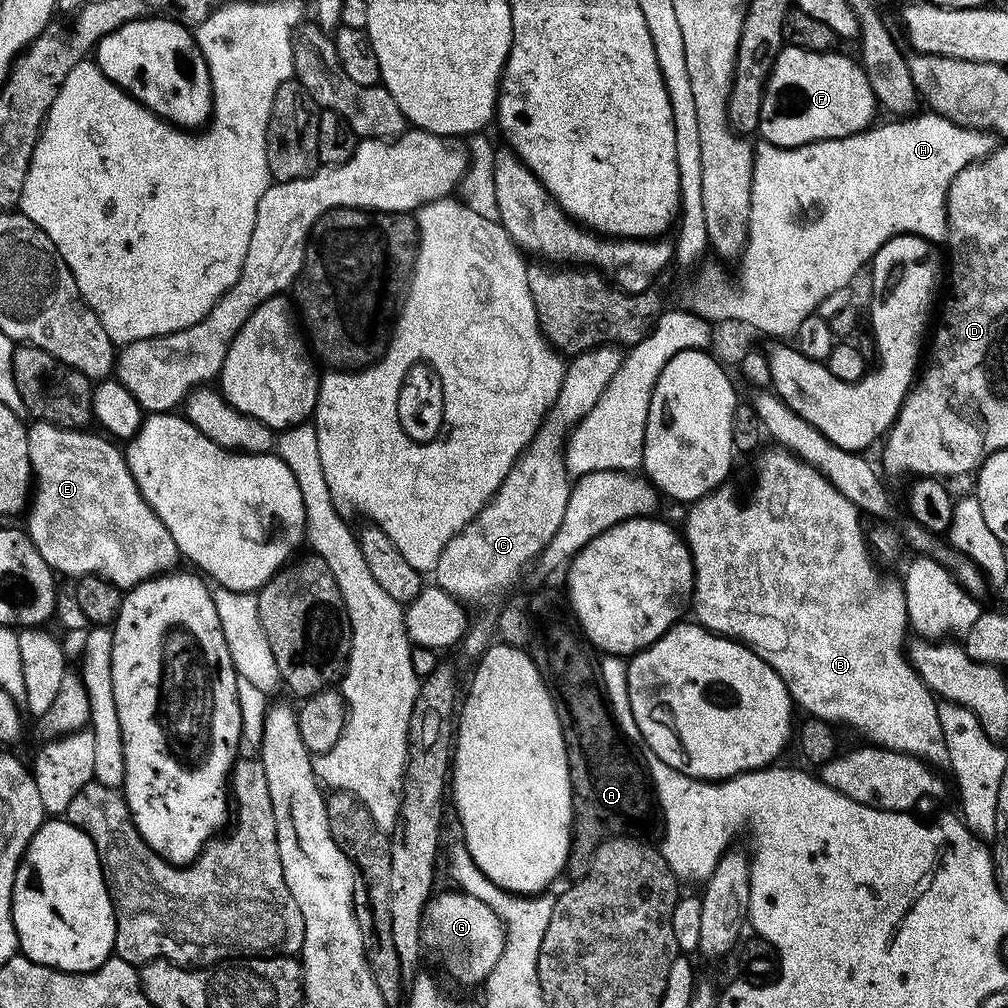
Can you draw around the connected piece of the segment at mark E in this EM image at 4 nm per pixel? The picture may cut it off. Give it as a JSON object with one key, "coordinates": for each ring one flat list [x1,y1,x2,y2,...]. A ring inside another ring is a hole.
{"coordinates":[[43,422,29,423,27,430,34,495,26,512,26,531,53,573,65,572,71,578,100,576,114,587,127,590,177,567,176,560,179,561,181,555,174,538,170,538,170,530,162,526,162,518,158,518,156,511,142,498,128,469,125,453,121,449,119,452,111,439,91,436,88,430,58,428]]}

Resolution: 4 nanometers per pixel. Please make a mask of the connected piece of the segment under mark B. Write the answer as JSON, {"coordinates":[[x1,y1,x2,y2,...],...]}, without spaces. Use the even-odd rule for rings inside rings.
{"coordinates":[[776,446,773,449,773,452,766,453,760,460,760,469,756,472,756,485,752,488,752,497,749,498,748,504,739,504,732,497,728,486,721,486,715,492,710,492,701,500,695,501,689,507,692,509,683,517,682,535,694,562,694,586,690,608,693,613,696,611,695,623,709,628,712,632,717,632,720,636,735,638,745,644,754,654,758,654,762,662,766,662,778,673,784,685,788,687,793,701,799,707,801,704,808,716,816,716,819,720,829,722,845,720,846,723,861,728,872,739,869,741,873,745,917,756,929,766,947,765,949,763,948,748,945,735,942,734,942,725,938,720,937,697,924,685,919,674,912,669,912,664,908,661,904,649,910,636,910,625,903,583,897,577,896,580,892,576,880,577,880,572,876,569,877,561,874,559,874,552,870,547,866,532,864,536,864,524,860,521,861,510,843,497,819,470,804,464,799,457,793,456,782,447]]}

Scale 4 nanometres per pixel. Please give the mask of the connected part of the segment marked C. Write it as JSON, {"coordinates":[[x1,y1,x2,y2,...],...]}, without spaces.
{"coordinates":[[600,345,569,361,558,398,544,416,534,438,487,505,443,547,434,573,435,587,446,590,468,606,488,604,498,599,531,561,539,559,566,514,572,485,564,460,567,439,601,400,606,386,620,369,623,357,619,347]]}

